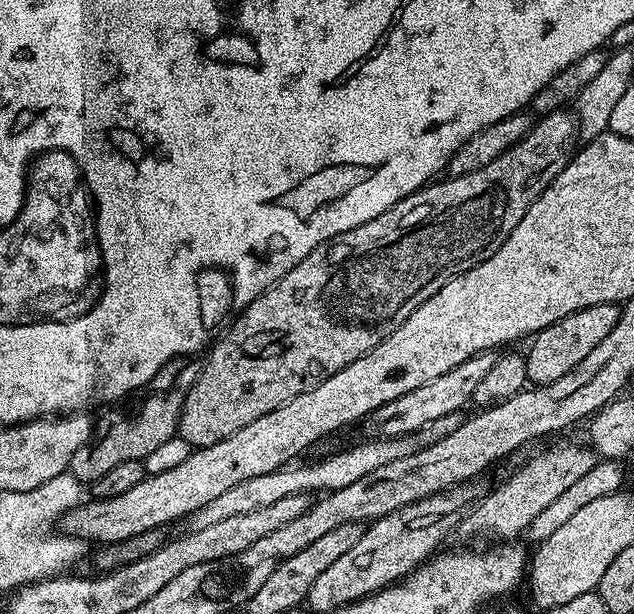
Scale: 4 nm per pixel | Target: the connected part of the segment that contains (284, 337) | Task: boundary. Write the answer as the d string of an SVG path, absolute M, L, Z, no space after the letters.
M569 108L557 109L539 116L534 122L532 131L528 135L524 135L524 139L520 139L520 143L516 143L508 151L504 151L504 155L500 155L500 159L492 159L492 163L480 167L480 171L468 171L468 175L460 175L459 177L447 176L446 181L442 181L443 179L435 180L422 189L417 189L412 195L400 199L400 203L388 207L388 211L384 211L384 215L376 215L376 219L368 219L368 223L360 223L360 227L352 227L352 231L344 231L340 235L317 245L305 259L296 263L296 267L292 267L292 271L288 271L288 275L280 278L272 288L265 289L248 308L237 314L233 324L213 342L212 348L205 354L205 356L207 355L206 362L201 362L198 377L194 380L194 385L184 399L184 407L178 420L177 436L183 437L189 445L199 449L206 449L212 443L220 443L220 439L228 439L228 435L236 435L236 431L240 431L240 427L248 427L248 423L260 419L260 415L268 415L268 411L276 411L284 403L296 399L296 395L304 393L308 389L314 389L324 379L336 375L336 371L348 367L348 363L352 363L363 357L368 351L372 351L372 347L376 347L381 341L388 339L388 335L392 335L392 331L396 331L396 327L400 327L400 323L404 323L404 319L408 319L408 315L412 315L412 311L416 311L416 307L420 307L420 303L432 299L432 295L436 295L436 291L440 291L440 287L444 287L444 283L448 283L453 277L459 277L464 271L484 263L484 259L488 259L492 255L496 255L496 251L500 251L500 243L504 239L508 239L508 235L512 235L512 227L516 227L516 223L520 223L520 219L524 219L524 211L528 211L528 207L532 207L535 199L550 186L552 179L556 179L556 175L560 175L560 171L564 171L564 167L570 162L571 156L575 152L576 144L574 145L574 141L576 142L577 137L578 122Z

